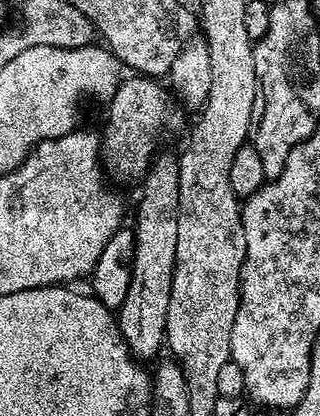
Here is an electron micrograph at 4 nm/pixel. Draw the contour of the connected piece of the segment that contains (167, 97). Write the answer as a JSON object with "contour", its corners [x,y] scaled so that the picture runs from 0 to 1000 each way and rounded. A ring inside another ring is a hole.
{"contour":[[[428,175],[403,185],[409,190],[384,188],[372,197],[356,231],[338,240],[334,257],[344,260],[331,267],[331,308],[316,308],[313,315],[313,380],[334,418],[350,430],[356,425],[359,442],[406,440],[419,428],[422,438],[469,399],[497,361],[494,341],[503,339],[506,322],[516,315],[556,315],[569,305],[572,260],[559,240],[516,207],[506,212],[491,188]]]}

